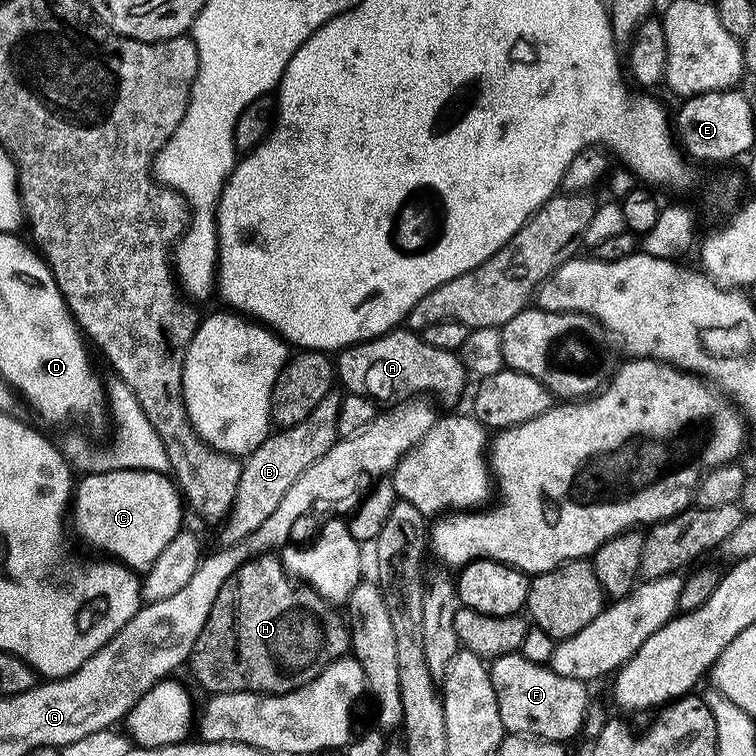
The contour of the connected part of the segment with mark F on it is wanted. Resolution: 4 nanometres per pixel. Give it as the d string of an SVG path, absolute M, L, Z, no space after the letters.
M519 652L497 656L491 661L490 671L505 733L561 742L579 734L588 712L589 685L585 681L562 678L551 666L530 662Z

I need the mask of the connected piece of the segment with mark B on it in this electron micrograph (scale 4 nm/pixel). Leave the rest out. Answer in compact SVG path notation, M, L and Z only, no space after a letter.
M339 391L328 392L326 398L322 398L322 402L314 406L310 418L302 418L302 422L294 426L273 431L253 452L243 457L238 478L238 494L234 494L234 506L228 513L227 520L218 528L221 545L237 544L254 534L254 530L258 530L258 526L262 526L262 522L266 522L266 518L274 514L286 490L290 490L290 486L298 482L298 477L310 470L310 466L314 466L314 462L318 462L318 458L322 458L322 454L326 454L326 450L336 444L340 398Z

